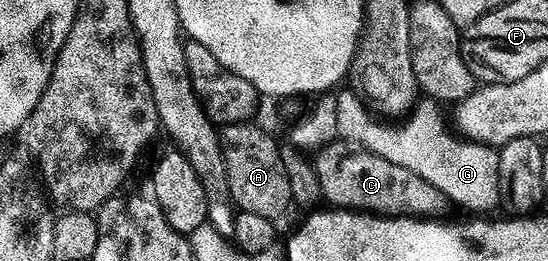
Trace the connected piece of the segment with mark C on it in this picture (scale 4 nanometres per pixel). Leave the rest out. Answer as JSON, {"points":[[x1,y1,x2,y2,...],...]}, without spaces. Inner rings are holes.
{"points":[[328,142,316,151,311,163,317,177,316,189,333,208,386,216,437,216,447,206,445,194,439,188,354,142]]}

